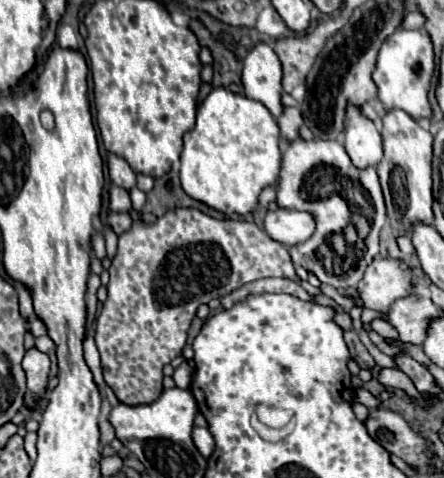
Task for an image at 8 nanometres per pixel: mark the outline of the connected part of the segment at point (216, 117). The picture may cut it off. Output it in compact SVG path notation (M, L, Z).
M214 88L196 108L196 124L184 134L180 154L180 182L188 196L224 214L250 214L258 196L278 180L280 148L278 124L270 110L228 88Z

